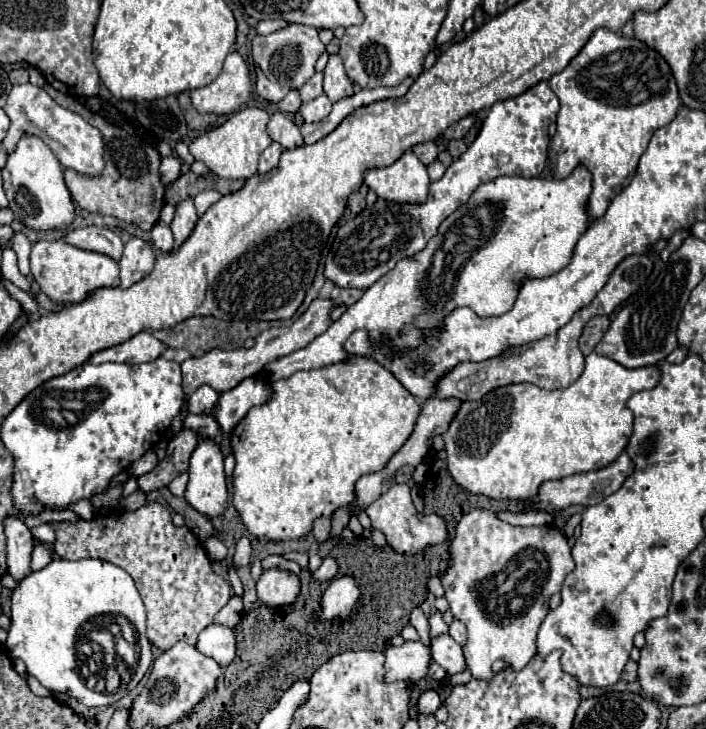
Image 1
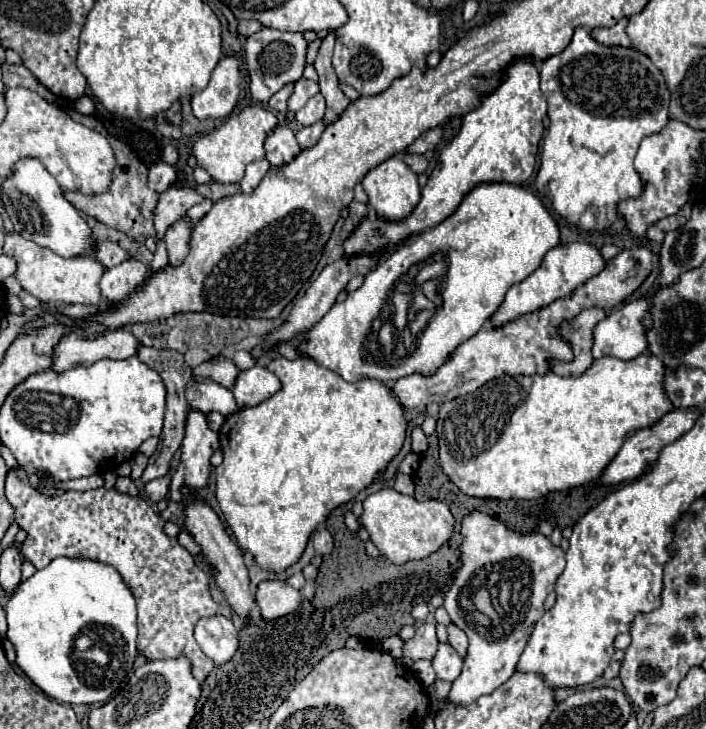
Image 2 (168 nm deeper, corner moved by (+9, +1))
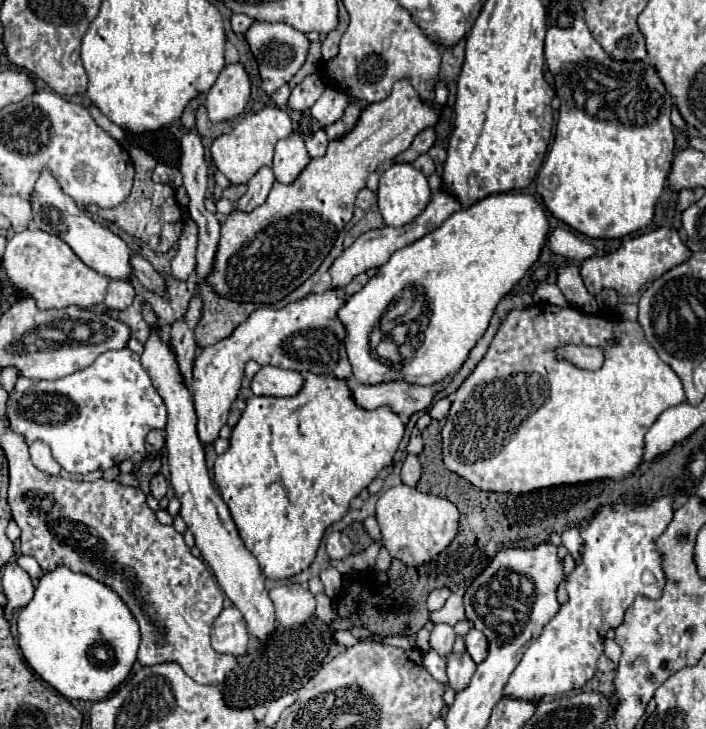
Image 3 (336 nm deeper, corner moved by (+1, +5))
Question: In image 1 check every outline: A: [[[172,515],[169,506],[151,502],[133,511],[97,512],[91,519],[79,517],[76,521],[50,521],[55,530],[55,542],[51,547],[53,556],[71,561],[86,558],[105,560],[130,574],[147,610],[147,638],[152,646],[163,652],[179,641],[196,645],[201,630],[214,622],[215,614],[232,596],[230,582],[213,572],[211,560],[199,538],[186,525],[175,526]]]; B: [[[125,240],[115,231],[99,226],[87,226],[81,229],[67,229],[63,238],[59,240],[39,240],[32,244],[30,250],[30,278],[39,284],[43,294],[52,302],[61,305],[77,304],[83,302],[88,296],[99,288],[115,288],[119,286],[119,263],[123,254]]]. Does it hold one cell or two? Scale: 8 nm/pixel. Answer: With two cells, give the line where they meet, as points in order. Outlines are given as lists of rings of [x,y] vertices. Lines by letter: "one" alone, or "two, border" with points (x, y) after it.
A: one
B: two, border (62, 238), (83, 249), (104, 253), (117, 261)

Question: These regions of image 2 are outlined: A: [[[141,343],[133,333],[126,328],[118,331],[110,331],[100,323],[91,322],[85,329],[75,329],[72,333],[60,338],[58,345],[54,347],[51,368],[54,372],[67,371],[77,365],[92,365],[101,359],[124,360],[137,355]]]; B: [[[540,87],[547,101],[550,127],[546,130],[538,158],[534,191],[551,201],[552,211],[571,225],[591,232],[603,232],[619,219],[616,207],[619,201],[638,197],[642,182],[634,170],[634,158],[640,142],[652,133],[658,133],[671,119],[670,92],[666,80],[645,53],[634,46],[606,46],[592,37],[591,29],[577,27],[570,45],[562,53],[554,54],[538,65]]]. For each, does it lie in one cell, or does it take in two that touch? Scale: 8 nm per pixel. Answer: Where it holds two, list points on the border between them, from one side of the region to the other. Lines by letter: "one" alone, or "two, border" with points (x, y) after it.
A: one
B: one

